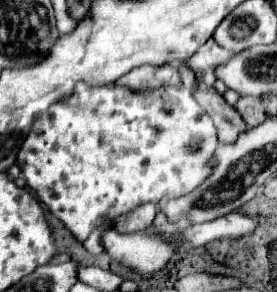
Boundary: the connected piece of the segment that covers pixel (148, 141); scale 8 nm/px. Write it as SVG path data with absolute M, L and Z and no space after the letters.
M79 83L75 87L75 93L69 99L55 103L45 115L41 115L33 123L31 133L27 135L27 139L23 141L23 145L19 149L17 161L21 165L21 173L23 173L25 181L27 181L27 185L37 191L39 201L45 203L51 209L51 213L55 217L59 217L65 223L65 227L79 241L85 241L89 237L89 233L95 227L99 227L103 221L107 221L107 219L115 219L117 215L129 213L135 207L143 205L143 203L149 203L149 201L151 203L159 203L161 197L181 197L181 195L191 193L209 175L209 171L211 171L211 155L213 155L215 147L217 147L217 129L215 129L213 121L209 119L209 115L199 107L199 103L193 99L193 95L187 89L167 87L167 89L157 89L157 91L141 91L141 93L135 93L135 91L127 89L127 87L117 87L117 85L87 87L87 85Z

